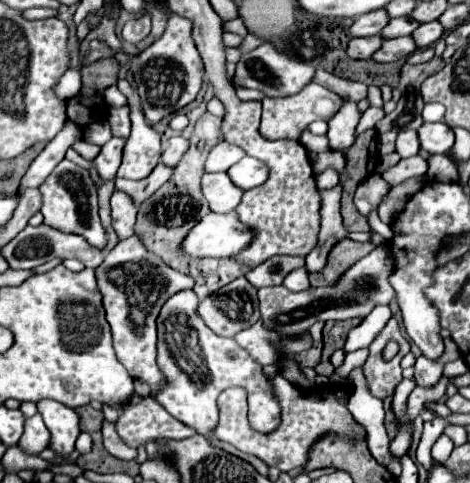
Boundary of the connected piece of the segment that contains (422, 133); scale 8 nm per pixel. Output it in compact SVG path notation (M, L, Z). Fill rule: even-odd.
M445 122L423 124L419 128L419 142L421 148L429 154L447 154L453 148L453 130Z

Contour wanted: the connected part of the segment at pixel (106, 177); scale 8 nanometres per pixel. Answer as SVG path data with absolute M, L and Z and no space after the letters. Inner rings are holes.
M111 138L99 152L99 156L93 160L93 166L99 174L99 184L97 186L103 186L105 182L113 180L115 178L115 172L121 164L121 152L123 152L123 146L125 146L125 140L123 138Z

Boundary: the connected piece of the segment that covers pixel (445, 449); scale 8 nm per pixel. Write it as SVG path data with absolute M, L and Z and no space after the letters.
M442 434L431 449L431 456L434 461L444 463L454 449L454 443L445 434Z

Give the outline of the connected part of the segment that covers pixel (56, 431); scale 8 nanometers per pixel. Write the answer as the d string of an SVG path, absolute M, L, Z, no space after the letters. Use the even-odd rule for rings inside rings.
M41 400L41 402L37 402L37 408L51 434L49 448L55 450L61 458L67 458L75 450L75 440L81 432L79 416L75 414L75 410L63 406L55 400Z

